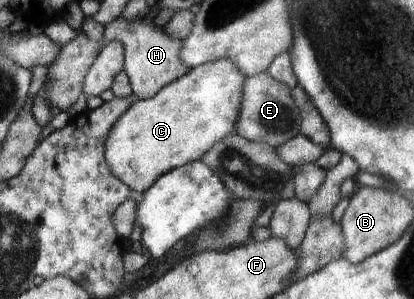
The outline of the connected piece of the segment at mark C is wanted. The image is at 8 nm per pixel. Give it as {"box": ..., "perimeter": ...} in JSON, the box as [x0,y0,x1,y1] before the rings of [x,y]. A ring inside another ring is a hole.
{"box":[104,59,246,193],"perimeter":[[[223,59],[192,68],[187,75],[168,84],[153,98],[136,100],[136,104],[114,124],[106,138],[104,156],[110,172],[128,188],[144,193],[160,176],[184,164],[199,161],[212,146],[238,131],[246,78],[234,61]]]}

